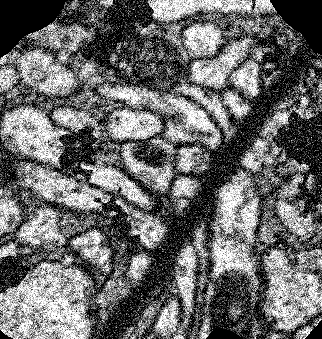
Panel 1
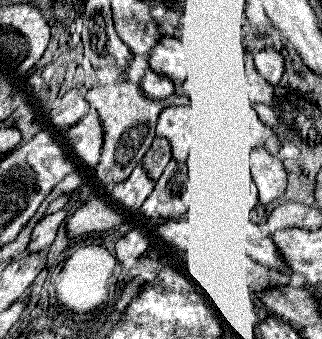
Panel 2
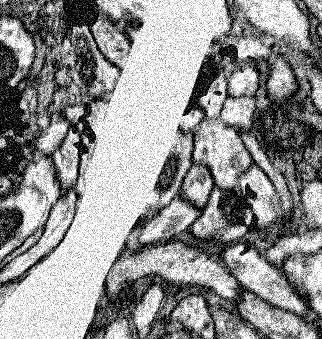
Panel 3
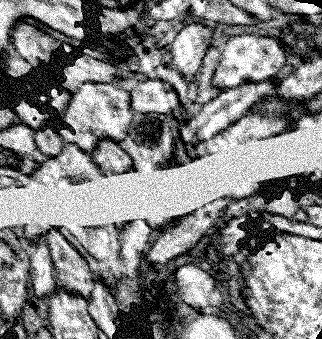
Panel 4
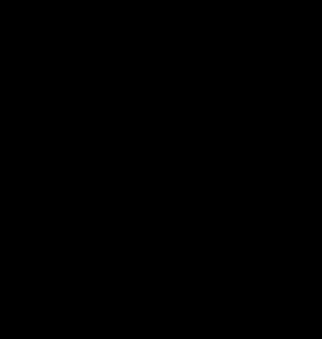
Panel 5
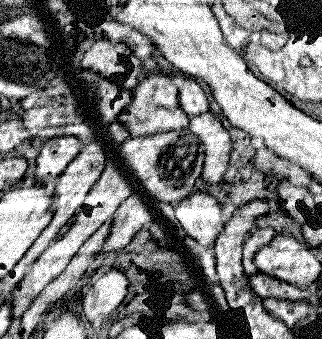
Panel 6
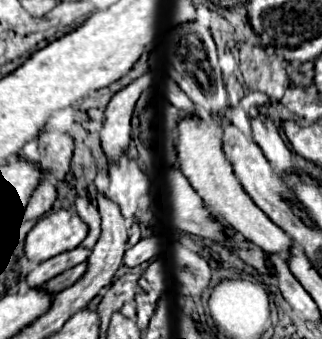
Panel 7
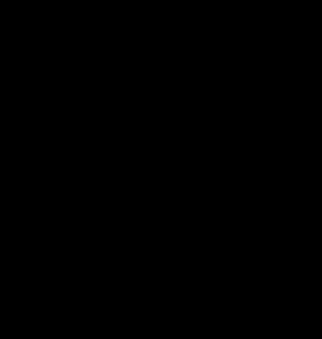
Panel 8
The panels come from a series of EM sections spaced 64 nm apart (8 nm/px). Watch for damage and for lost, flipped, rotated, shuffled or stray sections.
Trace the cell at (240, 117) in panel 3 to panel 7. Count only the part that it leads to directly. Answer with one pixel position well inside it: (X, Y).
(114, 136)

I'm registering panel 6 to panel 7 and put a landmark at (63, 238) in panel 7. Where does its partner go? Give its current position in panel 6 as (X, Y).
(285, 266)

